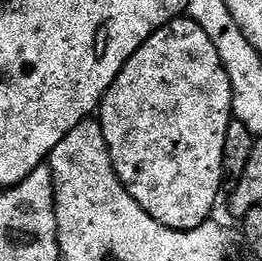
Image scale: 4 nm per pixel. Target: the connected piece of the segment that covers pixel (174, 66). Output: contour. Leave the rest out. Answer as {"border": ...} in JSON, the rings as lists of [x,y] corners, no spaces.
{"border":[[[188,17],[173,19],[168,25],[164,25],[156,33],[152,33],[152,37],[148,37],[148,41],[144,41],[144,45],[140,45],[140,49],[136,49],[136,53],[132,53],[132,57],[126,62],[124,69],[120,69],[116,81],[112,81],[108,93],[102,98],[102,106],[98,108],[96,115],[104,129],[104,141],[108,145],[108,153],[112,157],[112,165],[116,169],[120,181],[126,186],[128,193],[136,201],[136,205],[140,205],[140,209],[144,209],[144,213],[148,213],[148,217],[160,221],[160,225],[164,225],[168,229],[177,231],[191,231],[208,222],[213,216],[210,214],[213,213],[214,206],[218,203],[218,190],[221,189],[222,183],[224,184],[222,173],[224,133],[228,133],[228,125],[232,118],[232,85],[228,81],[228,73],[220,61],[220,53],[216,53],[216,45],[212,45],[208,33],[204,33],[204,29],[200,29],[200,25],[196,25],[196,21],[192,21]]]}

